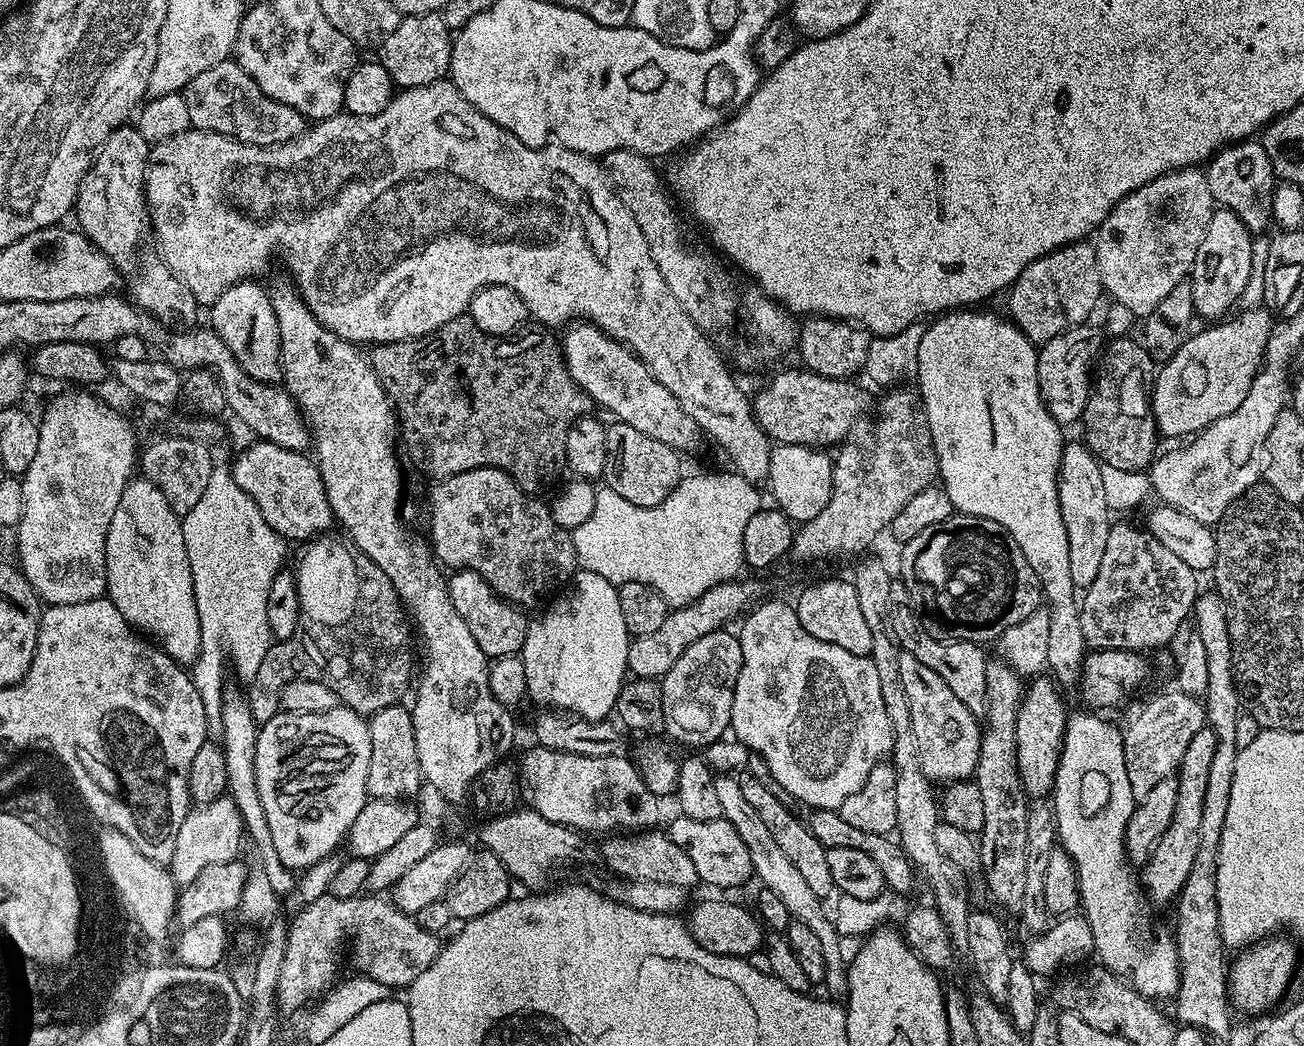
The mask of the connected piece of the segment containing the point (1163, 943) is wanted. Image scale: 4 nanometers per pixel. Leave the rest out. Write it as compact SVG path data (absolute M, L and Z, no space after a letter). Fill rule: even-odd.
M1092 710L1072 712L1064 731L1064 745L1060 751L1060 761L1056 771L1056 781L1050 793L1050 807L1054 813L1059 847L1074 862L1076 877L1080 887L1080 908L1084 919L1093 931L1095 955L1099 963L1127 982L1146 999L1155 1002L1171 1001L1180 985L1180 963L1173 933L1164 928L1155 932L1148 917L1149 905L1138 887L1138 876L1124 849L1126 826L1137 806L1130 790L1130 780L1126 778L1126 758L1124 757L1124 733L1108 720Z

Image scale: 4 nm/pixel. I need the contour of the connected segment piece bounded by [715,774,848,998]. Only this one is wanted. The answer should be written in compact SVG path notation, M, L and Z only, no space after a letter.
M728 774L717 775L715 780L718 802L722 807L722 818L726 819L734 830L742 837L747 850L750 852L750 860L753 875L760 880L760 884L781 898L786 905L786 910L790 911L793 920L806 922L810 930L822 942L822 958L824 959L824 979L822 987L827 995L832 998L844 998L848 994L848 969L846 967L846 956L840 949L840 936L837 925L832 923L829 909L824 909L825 901L814 890L810 890L810 885L802 878L802 874L791 864L790 858L779 849L778 842L771 837L770 830L763 824L762 818L755 813L754 806L743 797L742 790L738 787L735 777Z

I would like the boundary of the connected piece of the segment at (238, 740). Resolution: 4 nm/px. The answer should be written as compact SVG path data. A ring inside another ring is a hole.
M232 686L225 687L224 701L220 704L218 722L222 724L223 740L220 740L225 756L227 772L227 791L244 820L247 837L256 844L258 852L257 863L266 874L267 882L273 887L279 898L286 898L295 891L297 879L295 873L285 867L274 847L274 840L270 835L270 826L266 823L266 814L262 808L261 798L258 796L257 774L254 769L254 759L257 753L257 734L259 727L254 721L252 711L248 705L247 695Z

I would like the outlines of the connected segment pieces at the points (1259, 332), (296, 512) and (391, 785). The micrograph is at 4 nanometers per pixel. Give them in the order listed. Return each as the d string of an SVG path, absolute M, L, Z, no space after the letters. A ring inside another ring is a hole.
M1248 306L1243 310L1245 312L1241 316L1233 315L1223 322L1204 326L1208 328L1202 329L1201 332L1193 331L1188 341L1178 350L1178 354L1163 361L1161 368L1164 369L1157 374L1156 385L1153 383L1150 388L1152 415L1156 418L1156 426L1161 437L1191 437L1197 432L1203 432L1218 418L1229 416L1231 412L1238 410L1238 406L1242 406L1242 398L1246 398L1256 372L1264 363L1266 342L1274 327L1274 316L1269 309L1263 306Z
M257 439L252 443L256 444L241 450L240 457L230 464L230 471L234 482L250 494L262 518L266 518L268 525L288 542L308 542L327 533L324 531L333 527L334 517L315 463L309 457L307 460L304 452L286 450L268 440Z
M403 703L386 706L386 710L378 710L367 717L370 730L370 770L368 771L368 796L372 798L387 798L398 800L412 798L412 795L422 788L422 777L418 766L418 750L414 746L414 726L412 713Z

